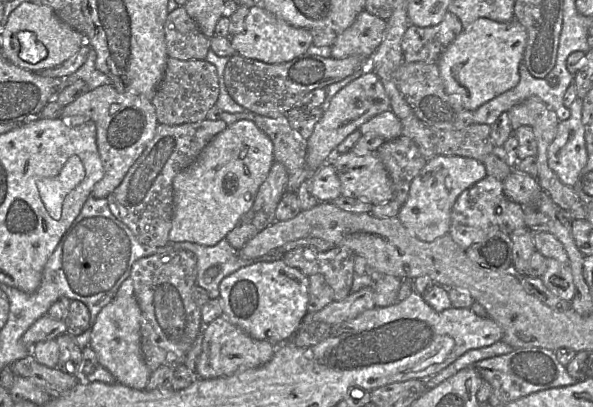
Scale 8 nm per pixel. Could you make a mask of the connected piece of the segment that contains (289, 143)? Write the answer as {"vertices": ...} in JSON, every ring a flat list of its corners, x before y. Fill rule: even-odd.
{"vertices":[[254,114,254,123,273,143,274,161,282,163,288,175,306,167,306,141,293,130,288,116,266,117]]}

